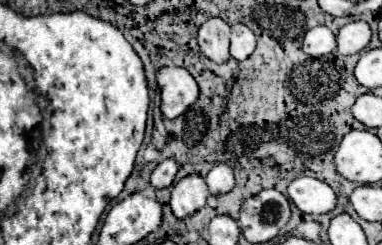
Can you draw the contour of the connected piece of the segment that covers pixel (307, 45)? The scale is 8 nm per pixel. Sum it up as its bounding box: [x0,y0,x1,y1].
[303,26,337,58]

